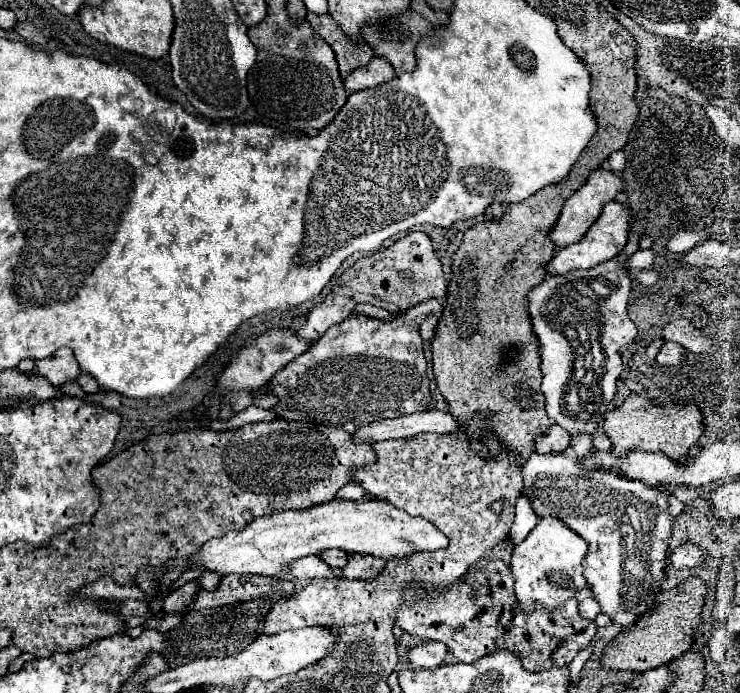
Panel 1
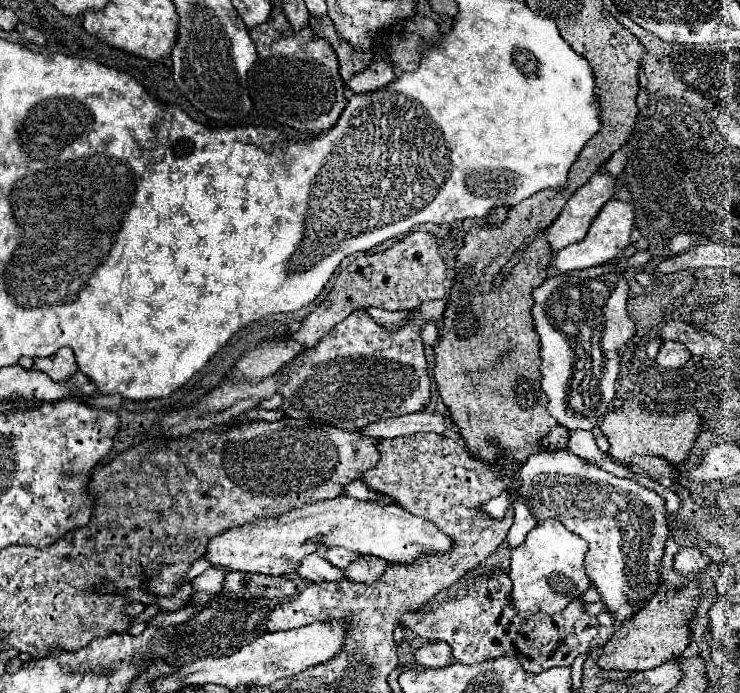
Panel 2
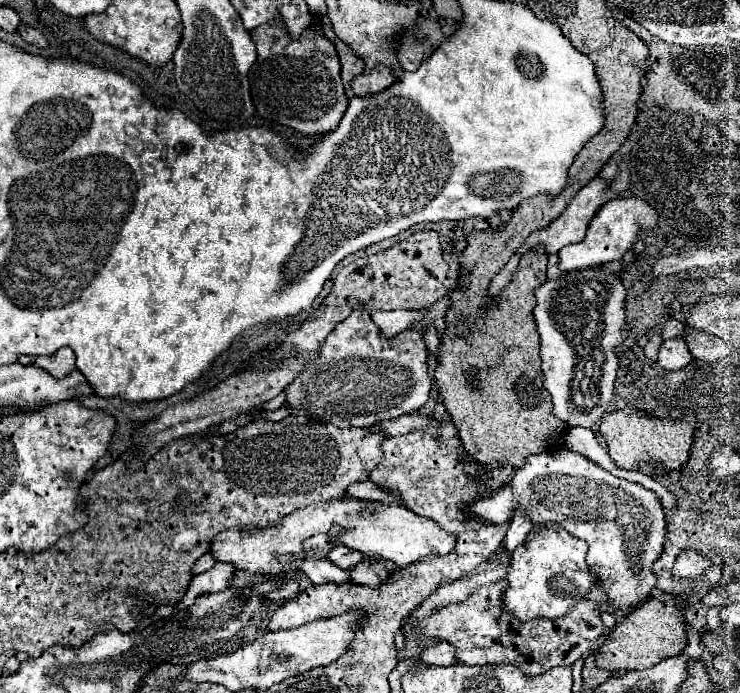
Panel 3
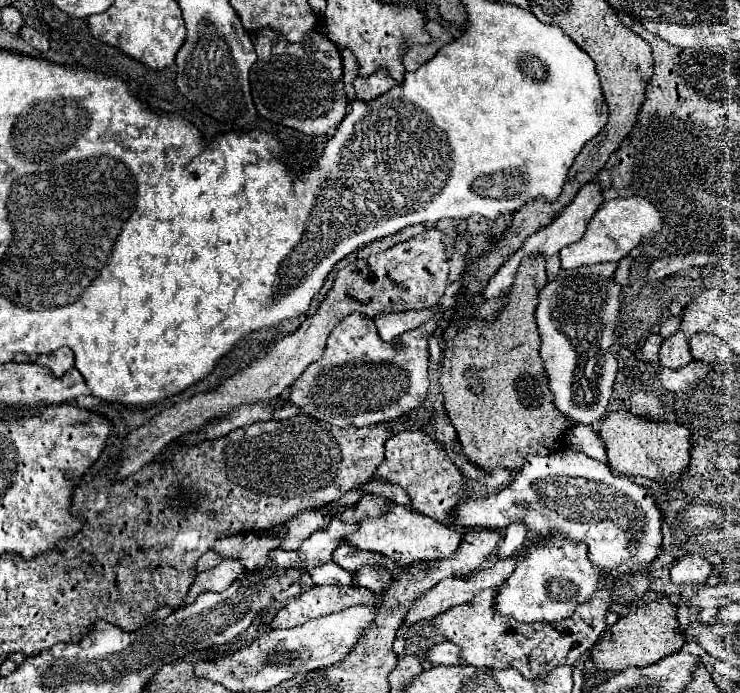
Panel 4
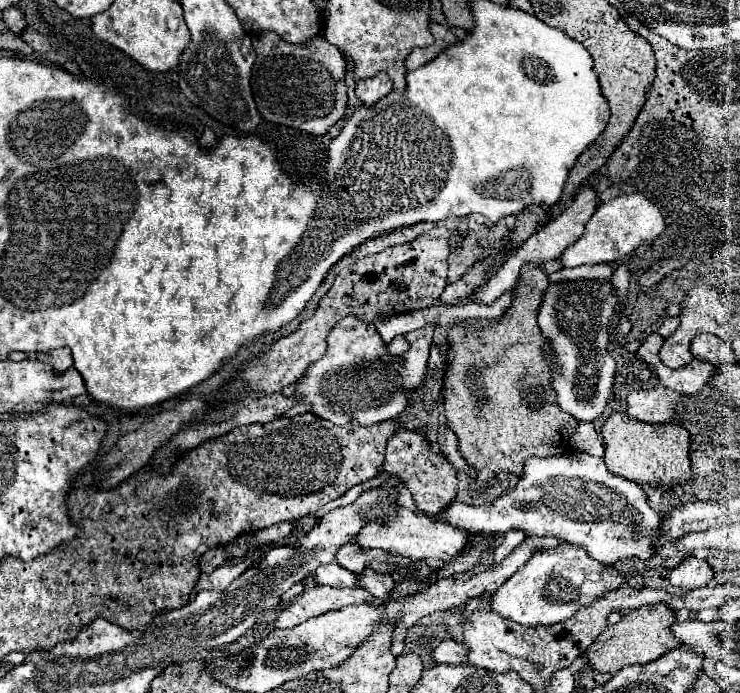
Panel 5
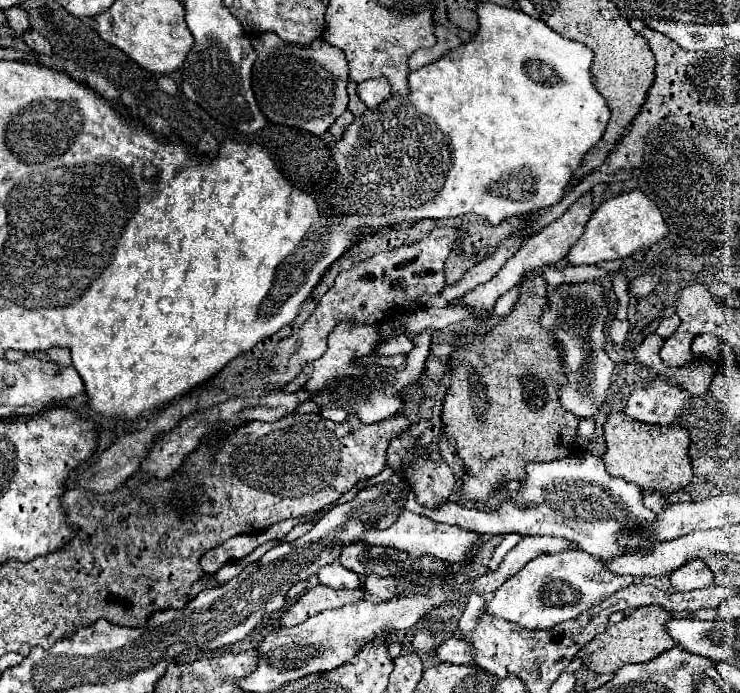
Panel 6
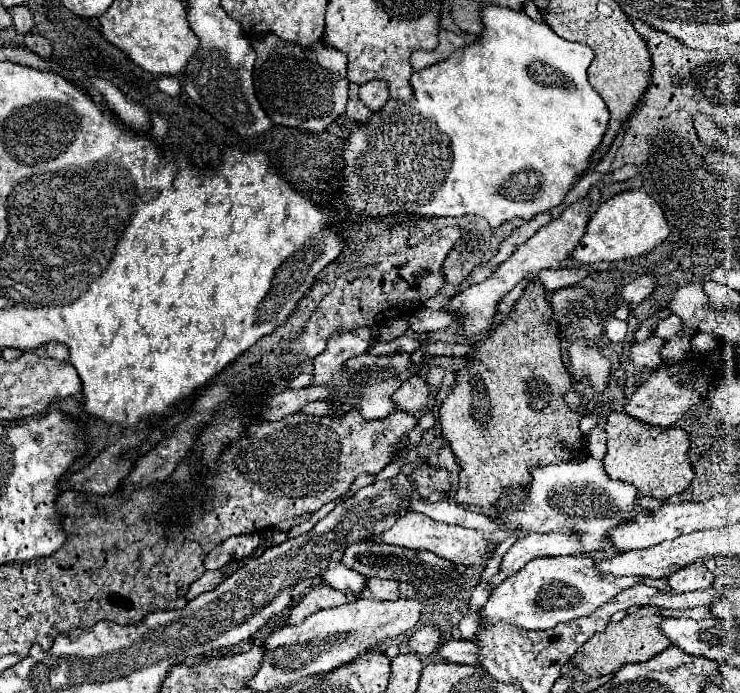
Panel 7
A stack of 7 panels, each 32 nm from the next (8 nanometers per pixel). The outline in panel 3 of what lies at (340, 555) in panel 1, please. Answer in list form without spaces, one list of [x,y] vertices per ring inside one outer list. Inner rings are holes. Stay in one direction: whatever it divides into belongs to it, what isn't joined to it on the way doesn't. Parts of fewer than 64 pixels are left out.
[[[334,546],[332,552],[328,552],[328,560],[332,564],[338,564],[342,570],[350,570],[352,566],[356,566],[360,560],[364,560],[364,554],[350,550],[346,546]]]

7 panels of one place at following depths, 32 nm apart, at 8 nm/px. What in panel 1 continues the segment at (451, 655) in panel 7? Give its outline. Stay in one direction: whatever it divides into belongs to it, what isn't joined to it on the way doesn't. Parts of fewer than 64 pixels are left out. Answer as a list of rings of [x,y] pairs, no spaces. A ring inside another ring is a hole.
[[[432,640],[408,650],[408,660],[416,668],[438,668],[444,664],[446,656],[448,656],[448,648],[440,642],[432,642]]]

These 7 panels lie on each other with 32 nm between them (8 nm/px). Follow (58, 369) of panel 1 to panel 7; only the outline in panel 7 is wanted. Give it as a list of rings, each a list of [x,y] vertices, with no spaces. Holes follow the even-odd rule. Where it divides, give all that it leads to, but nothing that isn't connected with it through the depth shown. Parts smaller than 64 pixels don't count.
[[[58,342],[48,344],[44,348],[38,348],[38,350],[34,350],[34,354],[44,356],[44,358],[54,358],[54,360],[60,360],[60,362],[68,362],[68,358],[70,358],[68,348],[64,344],[58,344]]]

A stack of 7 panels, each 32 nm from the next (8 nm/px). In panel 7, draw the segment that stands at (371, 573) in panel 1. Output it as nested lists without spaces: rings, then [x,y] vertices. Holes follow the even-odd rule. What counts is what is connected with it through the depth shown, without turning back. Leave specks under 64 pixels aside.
[[[368,578],[368,592],[376,600],[398,600],[398,582],[396,580],[380,580],[380,578]]]

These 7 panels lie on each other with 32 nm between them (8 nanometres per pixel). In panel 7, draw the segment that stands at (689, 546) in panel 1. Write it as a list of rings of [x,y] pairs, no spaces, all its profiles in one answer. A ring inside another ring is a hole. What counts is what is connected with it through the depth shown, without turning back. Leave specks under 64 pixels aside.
[[[696,560],[696,564],[688,564],[680,572],[674,572],[668,578],[668,584],[676,594],[680,592],[692,592],[692,590],[706,590],[714,582],[712,572],[702,564],[702,560]]]

